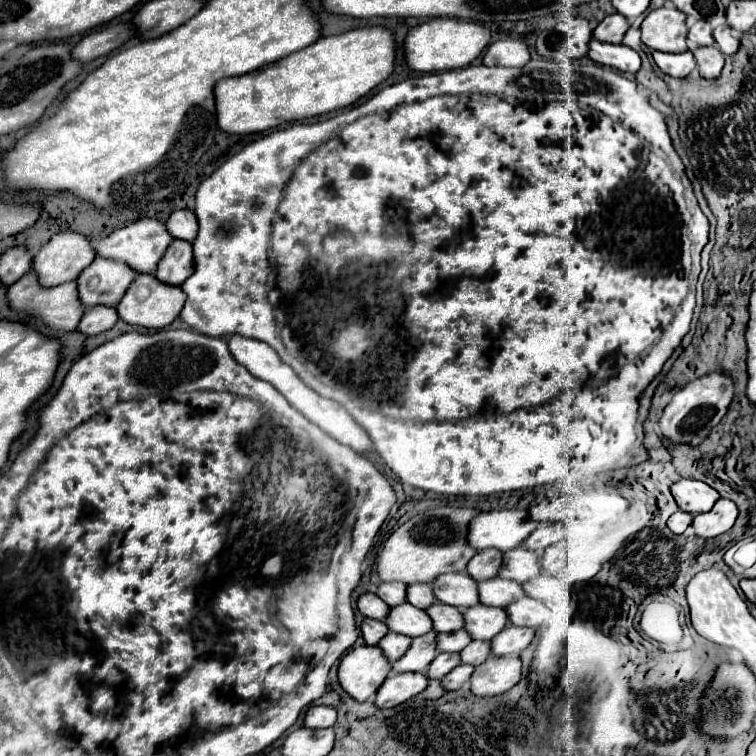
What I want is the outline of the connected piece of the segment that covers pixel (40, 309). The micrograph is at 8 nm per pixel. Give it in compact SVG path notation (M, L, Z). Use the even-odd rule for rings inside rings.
M30 270L26 276L22 276L18 282L14 282L14 286L8 288L8 298L12 308L16 310L28 310L38 314L48 326L56 328L56 330L74 330L84 314L84 304L78 296L78 284L76 280L60 284L60 286L52 286L46 288L38 282L38 274L34 270Z

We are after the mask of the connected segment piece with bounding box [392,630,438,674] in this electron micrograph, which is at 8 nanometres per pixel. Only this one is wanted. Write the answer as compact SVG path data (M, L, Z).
M428 632L424 636L414 638L410 650L392 664L392 674L398 672L426 672L426 666L434 660L434 654L438 652L436 648L436 632Z

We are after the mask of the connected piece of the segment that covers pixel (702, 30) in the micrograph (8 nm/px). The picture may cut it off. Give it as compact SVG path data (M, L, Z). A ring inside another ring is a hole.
M700 20L700 22L696 22L696 24L690 28L688 40L694 42L696 46L716 46L712 28L710 28L710 24L708 24L706 20Z

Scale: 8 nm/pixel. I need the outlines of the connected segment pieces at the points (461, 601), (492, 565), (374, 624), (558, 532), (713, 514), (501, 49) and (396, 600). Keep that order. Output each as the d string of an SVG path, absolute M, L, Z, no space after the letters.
M442 574L442 578L436 578L432 582L434 596L450 606L456 608L470 608L478 604L478 588L476 582L466 574Z
M488 548L478 552L470 562L468 562L468 574L480 582L480 580L490 580L498 576L498 570L502 568L502 552L496 548Z
M366 618L366 620L362 622L362 628L360 628L360 630L362 630L362 636L364 636L366 644L368 644L368 646L376 646L376 644L380 642L380 638L386 636L388 626L386 626L384 622L380 622L380 620Z
M546 522L546 524L540 524L524 542L524 546L528 550L534 550L534 552L542 552L544 548L548 548L550 544L558 542L564 538L564 526L558 524L558 522Z
M720 498L710 512L694 516L692 532L700 538L714 538L718 534L724 534L734 526L738 518L738 508L732 500Z
M498 40L484 52L486 66L524 66L530 60L530 50L522 40Z
M382 582L376 594L392 608L392 606L406 602L406 584L404 582Z

